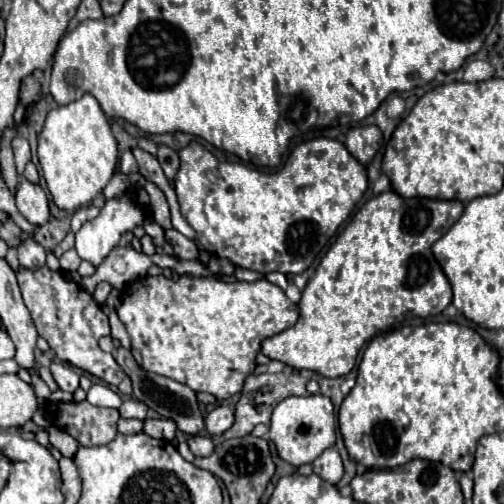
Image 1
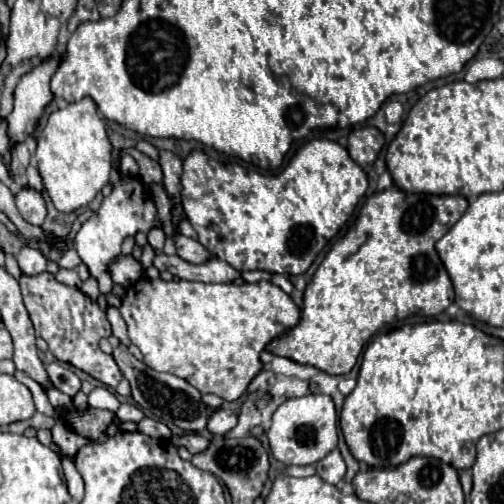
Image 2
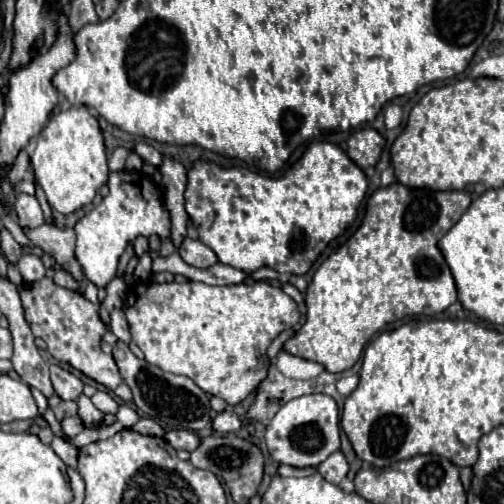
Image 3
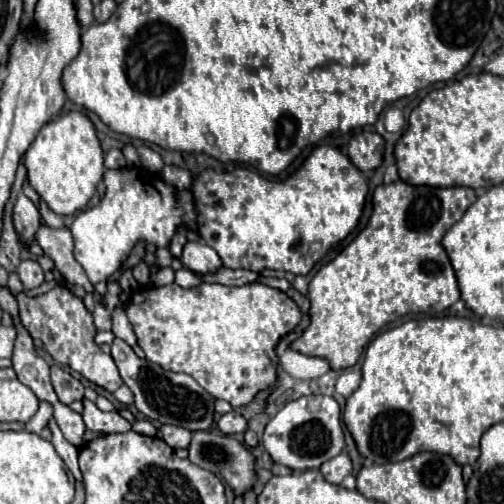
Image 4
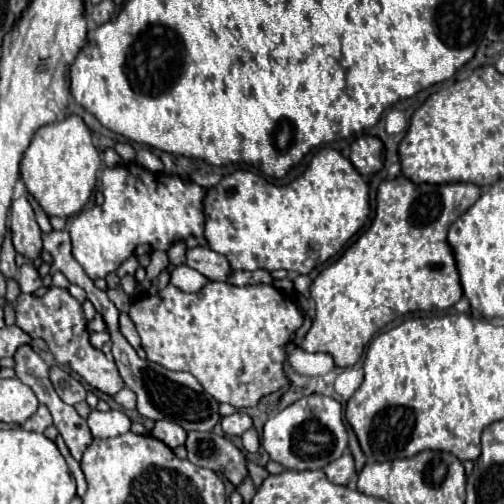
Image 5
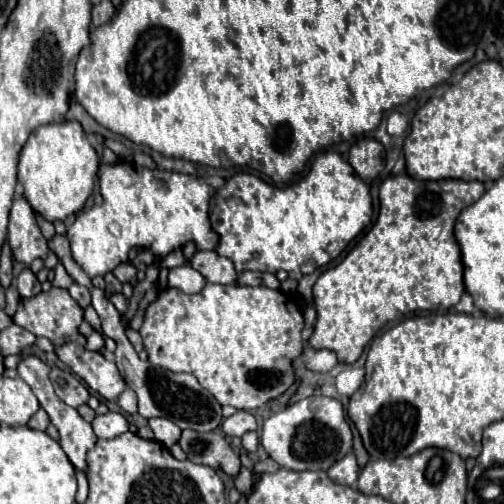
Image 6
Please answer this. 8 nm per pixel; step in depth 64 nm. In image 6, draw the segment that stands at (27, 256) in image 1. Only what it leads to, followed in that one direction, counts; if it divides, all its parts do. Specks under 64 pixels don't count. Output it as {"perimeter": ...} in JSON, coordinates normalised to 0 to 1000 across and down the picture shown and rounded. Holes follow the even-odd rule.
{"perimeter":[[[48,532],[44,544],[32,552],[32,567],[44,591],[63,591],[71,583],[79,583],[79,560],[75,552],[60,540],[60,532]]]}

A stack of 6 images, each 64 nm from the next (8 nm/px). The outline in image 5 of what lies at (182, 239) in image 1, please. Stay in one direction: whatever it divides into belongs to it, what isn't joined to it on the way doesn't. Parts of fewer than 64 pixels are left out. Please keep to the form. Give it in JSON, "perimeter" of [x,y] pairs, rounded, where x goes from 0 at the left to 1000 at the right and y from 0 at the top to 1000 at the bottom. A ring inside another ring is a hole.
{"perimeter":[[[389,488],[389,492],[373,496],[369,528],[393,536],[413,556],[429,556],[429,560],[448,560],[460,540],[448,508],[437,508],[433,500],[417,496],[413,488]]]}

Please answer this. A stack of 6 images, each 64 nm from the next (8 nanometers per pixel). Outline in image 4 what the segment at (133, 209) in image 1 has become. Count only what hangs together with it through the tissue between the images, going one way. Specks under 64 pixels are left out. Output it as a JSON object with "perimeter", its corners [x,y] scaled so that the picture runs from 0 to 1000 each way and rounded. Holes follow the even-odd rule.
{"perimeter":[[[266,329],[210,337],[206,365],[206,397],[187,413],[163,417],[139,448],[147,468],[147,508],[171,536],[183,563],[194,563],[226,544],[258,508],[274,476],[310,484],[310,492],[333,492],[353,448],[389,456],[389,405],[381,405],[381,377],[353,377],[349,369],[325,361],[317,345]]]}

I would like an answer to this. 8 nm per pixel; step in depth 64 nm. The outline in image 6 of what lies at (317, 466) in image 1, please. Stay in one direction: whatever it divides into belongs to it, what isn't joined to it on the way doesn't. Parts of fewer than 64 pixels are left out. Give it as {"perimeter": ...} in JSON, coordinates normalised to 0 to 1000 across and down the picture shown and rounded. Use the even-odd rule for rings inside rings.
{"perimeter":[[[694,897],[690,905],[683,905],[679,913],[671,913],[655,933],[651,933],[651,944],[667,956],[667,960],[687,960],[687,964],[698,964],[706,952],[710,952],[710,917],[706,917],[706,905],[702,897]]]}

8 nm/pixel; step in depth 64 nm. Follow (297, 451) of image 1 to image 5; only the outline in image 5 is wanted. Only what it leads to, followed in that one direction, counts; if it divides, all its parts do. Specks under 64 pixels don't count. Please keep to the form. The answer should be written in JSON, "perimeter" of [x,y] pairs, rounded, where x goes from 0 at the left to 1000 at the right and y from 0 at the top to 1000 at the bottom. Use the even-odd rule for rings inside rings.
{"perimeter":[[[635,782],[595,790],[591,798],[575,802],[560,817],[532,829],[532,837],[524,841],[524,857],[520,857],[520,885],[544,917],[560,921],[571,933],[639,933],[651,917],[671,913],[683,901],[683,893],[690,889],[690,857],[679,833],[675,798],[651,786],[635,786]]]}

